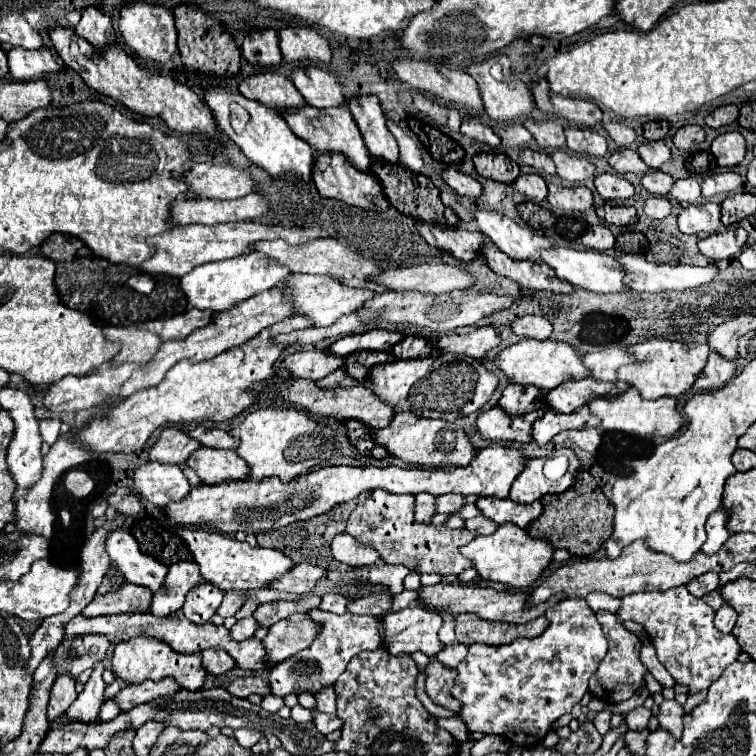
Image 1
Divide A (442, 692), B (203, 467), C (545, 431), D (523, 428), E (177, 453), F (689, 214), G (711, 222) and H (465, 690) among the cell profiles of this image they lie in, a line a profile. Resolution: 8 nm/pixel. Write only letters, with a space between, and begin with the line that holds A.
A
B
C
D
E
F G
H

